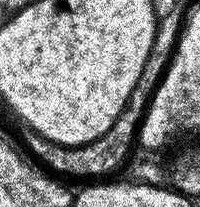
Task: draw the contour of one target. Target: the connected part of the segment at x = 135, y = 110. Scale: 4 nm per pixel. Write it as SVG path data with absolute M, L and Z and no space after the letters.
M146 62L144 64L144 72L140 72L140 80L136 80L136 88L132 92L128 104L122 109L120 116L116 116L112 128L108 128L108 132L104 132L104 136L100 136L88 144L65 146L64 144L49 142L47 138L40 136L35 130L26 128L23 129L23 143L21 142L21 145L25 147L29 157L35 163L41 164L55 176L61 176L66 180L71 180L70 178L86 178L82 180L109 179L111 176L117 175L114 173L125 164L130 149L135 149L138 140L138 128L142 125L142 118L150 104L150 97L156 92L156 88L165 73L166 69L163 68L162 62Z

